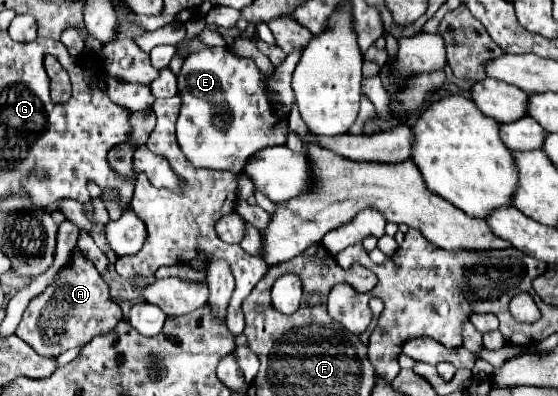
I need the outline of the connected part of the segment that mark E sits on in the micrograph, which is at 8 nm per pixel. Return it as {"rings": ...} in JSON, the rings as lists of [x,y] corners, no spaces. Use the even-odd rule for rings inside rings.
{"rings":[[[207,48],[197,54],[189,54],[185,58],[185,64],[177,78],[179,96],[183,100],[181,114],[177,120],[177,142],[183,150],[183,154],[187,156],[187,160],[197,168],[241,172],[243,166],[247,164],[247,158],[251,158],[255,152],[259,152],[267,146],[285,144],[285,136],[289,132],[287,114],[295,100],[295,94],[291,90],[291,76],[299,62],[299,56],[301,56],[301,52],[293,50],[285,58],[285,62],[275,68],[273,78],[269,82],[265,82],[251,58],[241,58],[241,56],[233,54],[229,48]],[[271,94],[279,96],[281,106],[271,104]]]}

